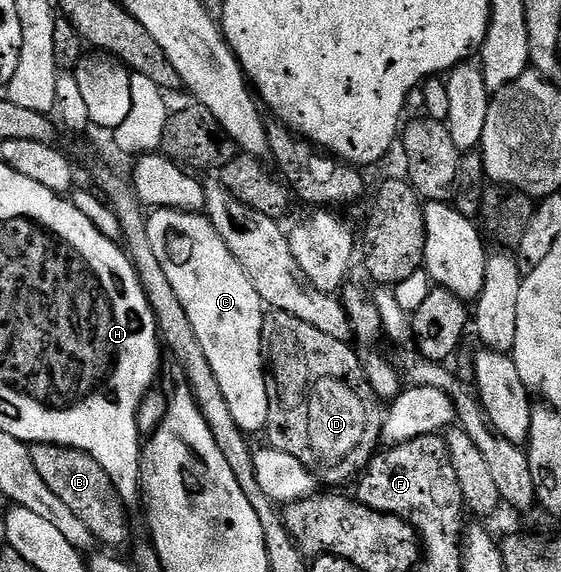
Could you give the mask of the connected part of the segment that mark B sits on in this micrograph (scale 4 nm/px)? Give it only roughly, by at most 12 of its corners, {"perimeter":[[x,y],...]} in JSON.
{"perimeter":[[30,445],[45,486],[103,544],[127,540],[127,512],[88,452]]}

